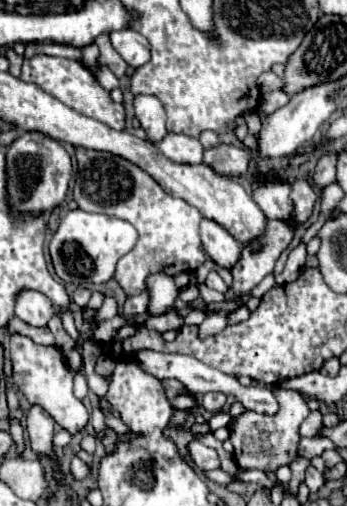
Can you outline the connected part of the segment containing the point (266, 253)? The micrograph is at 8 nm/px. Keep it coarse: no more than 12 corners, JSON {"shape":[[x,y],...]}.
{"shape":[[269,220],[261,238],[243,246],[231,270],[235,296],[273,272],[293,228]]}

